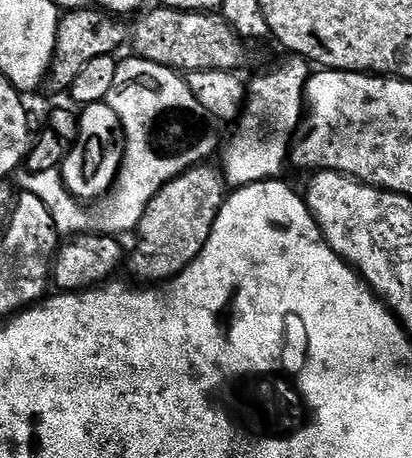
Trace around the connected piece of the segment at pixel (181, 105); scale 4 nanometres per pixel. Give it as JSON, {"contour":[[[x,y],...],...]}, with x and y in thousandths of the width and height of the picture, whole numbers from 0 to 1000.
{"contour":[[[330,118],[316,124],[316,131],[296,129],[286,138],[279,179],[269,186],[269,205],[260,205],[252,221],[284,251],[291,286],[296,290],[303,286],[294,367],[284,373],[284,393],[262,426],[223,450],[189,441],[160,415],[148,378],[136,367],[70,376],[51,393],[49,408],[63,419],[85,424],[85,432],[97,432],[104,450],[124,459],[124,476],[133,476],[133,493],[150,517],[167,520],[180,511],[243,511],[267,520],[294,520],[301,507],[330,509],[337,485],[347,476],[347,459],[357,459],[367,432],[376,432],[376,424],[386,424],[386,415],[396,415],[405,397],[415,397],[456,367],[478,365],[517,332],[515,319],[498,314],[507,306],[507,279],[498,273],[502,247],[493,240],[493,231],[483,231],[473,205],[464,205],[451,168],[393,140],[347,131]]]}

